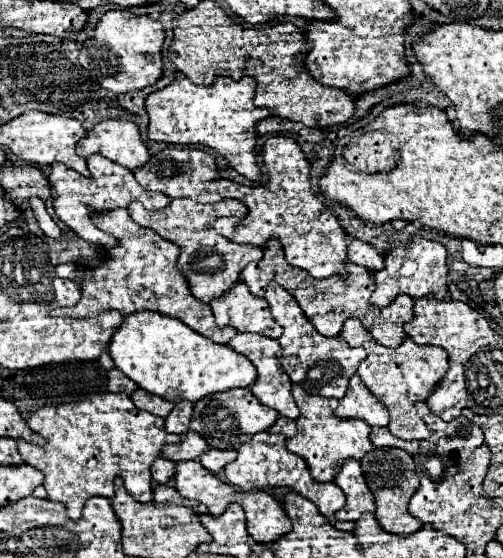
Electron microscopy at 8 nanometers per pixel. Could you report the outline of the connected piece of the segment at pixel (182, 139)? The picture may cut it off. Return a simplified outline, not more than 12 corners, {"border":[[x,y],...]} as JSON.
{"border":[[175,79],[147,97],[147,135],[215,149],[251,181],[257,81]]}

